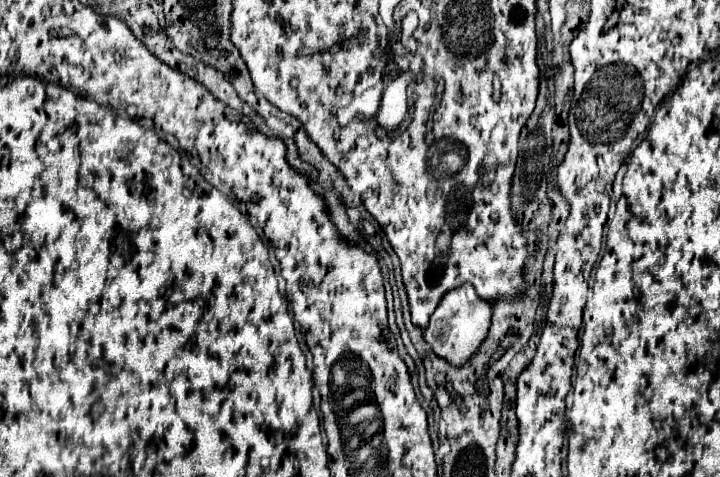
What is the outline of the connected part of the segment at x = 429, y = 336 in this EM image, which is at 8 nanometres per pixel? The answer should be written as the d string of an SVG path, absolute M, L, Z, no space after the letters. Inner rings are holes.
M466 282L466 284L450 290L440 300L436 312L430 318L428 328L424 330L424 338L430 342L430 346L434 348L434 352L440 358L444 358L452 366L460 368L474 356L474 352L480 348L480 344L488 336L490 320L492 320L492 304L488 300L480 298L476 294L474 286Z

